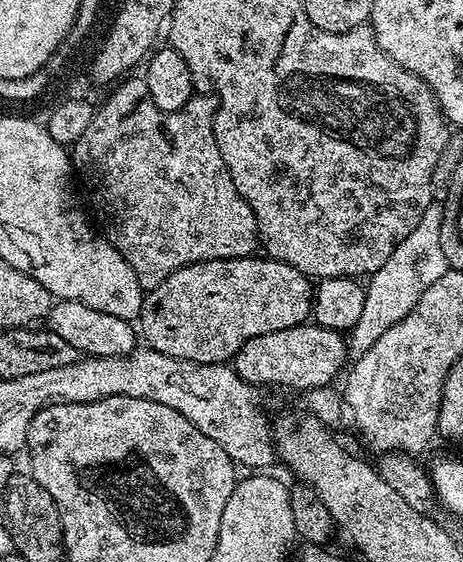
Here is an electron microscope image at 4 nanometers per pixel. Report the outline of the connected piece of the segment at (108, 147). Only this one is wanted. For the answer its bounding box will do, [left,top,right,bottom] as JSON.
[70,78,258,290]

